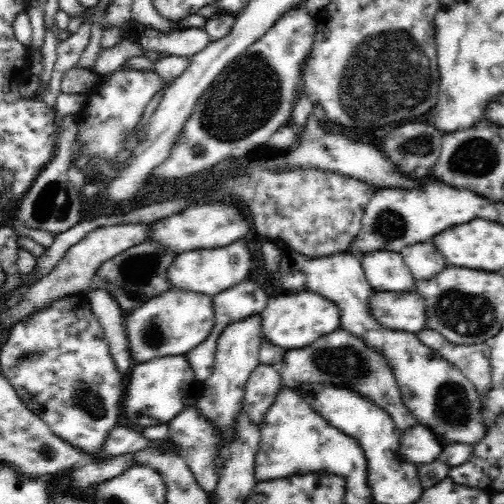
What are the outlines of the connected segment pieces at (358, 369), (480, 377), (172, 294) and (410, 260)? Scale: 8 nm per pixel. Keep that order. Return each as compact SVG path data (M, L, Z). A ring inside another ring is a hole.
M342 328L322 335L308 346L286 350L273 367L282 377L284 387L298 388L306 383L344 385L378 404L392 418L396 429L408 430L412 426L418 426L414 416L406 409L405 403L402 403L402 396L389 362L386 362L377 350L372 350L365 342Z
M426 329L417 333L422 343L444 355L450 363L455 364L466 378L475 384L478 394L484 397L492 388L492 361L490 361L491 349L486 343L472 344L470 346L459 345L445 339L438 330Z
M172 289L133 308L124 325L132 360L140 364L154 358L185 355L210 334L213 324L213 303L210 296Z
M434 240L406 246L401 255L415 280L430 280L449 266Z

